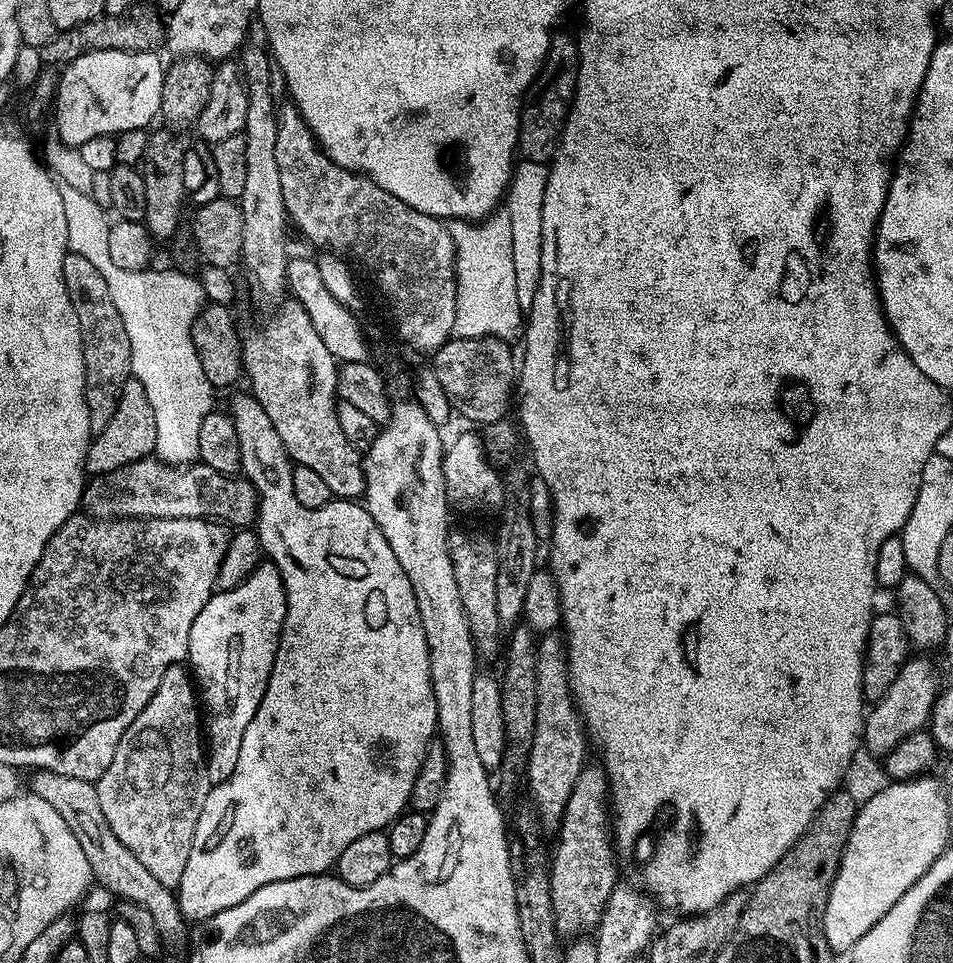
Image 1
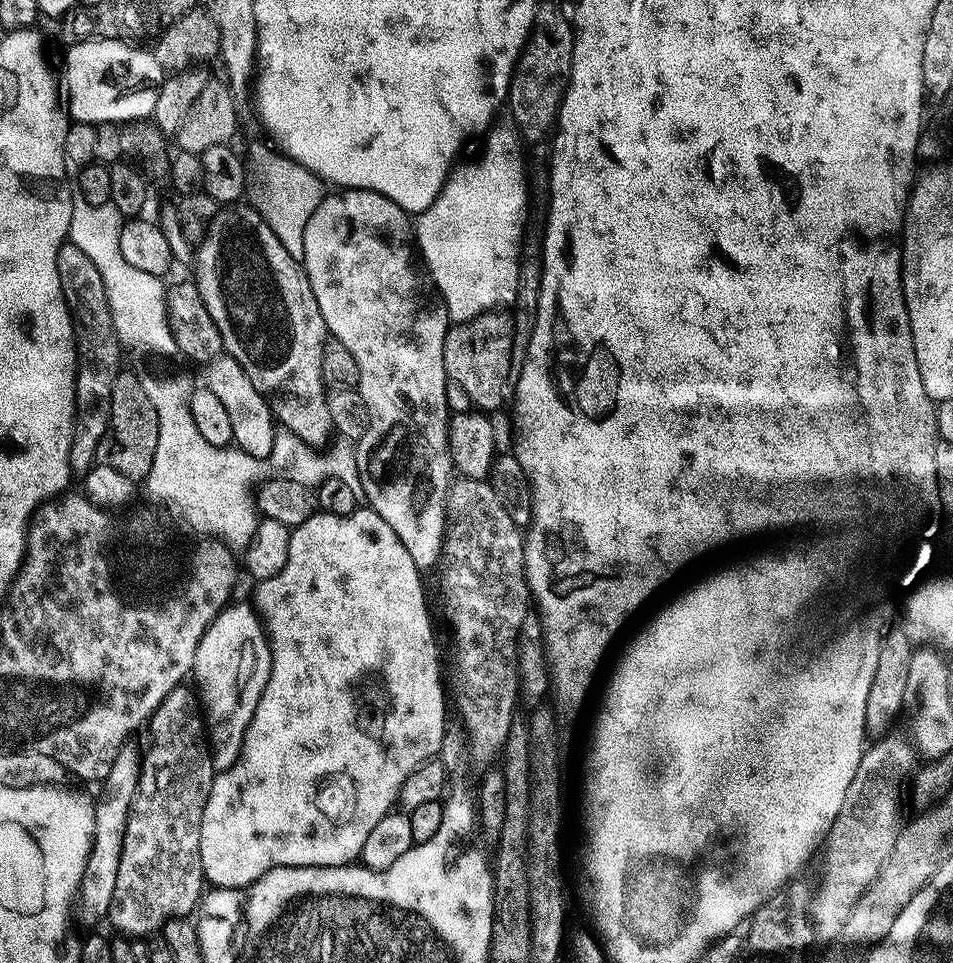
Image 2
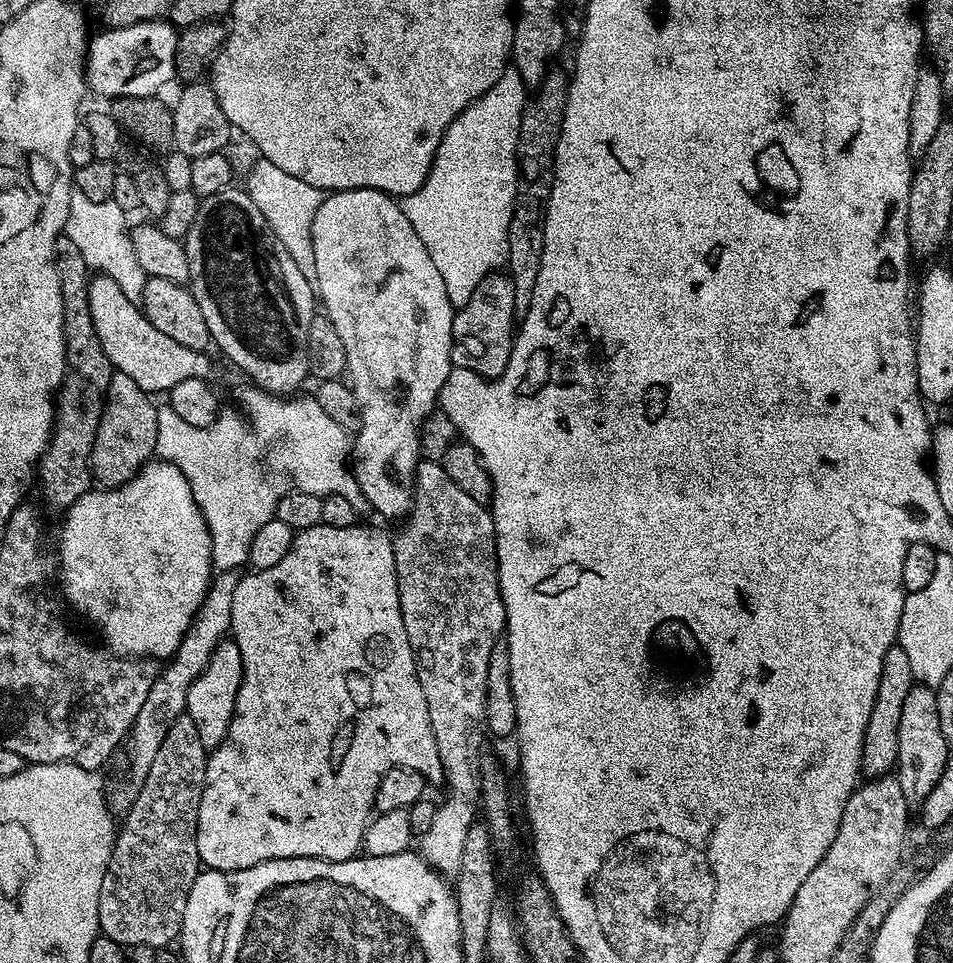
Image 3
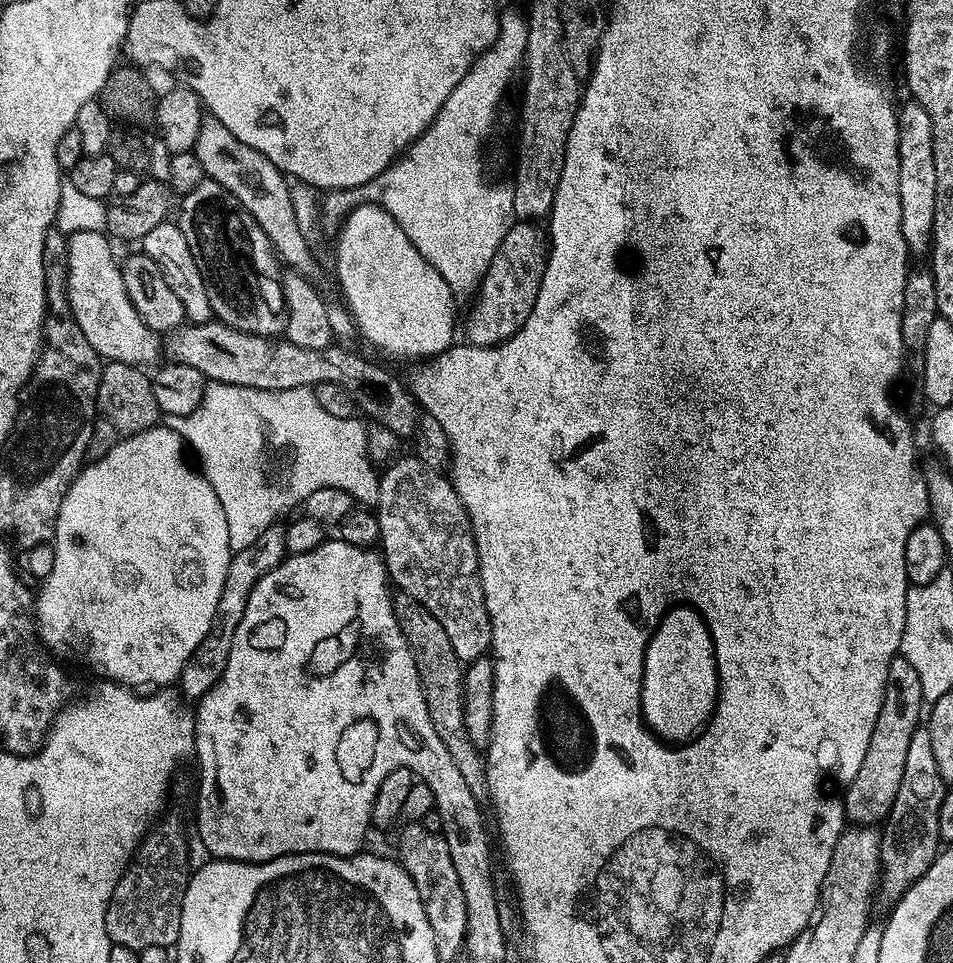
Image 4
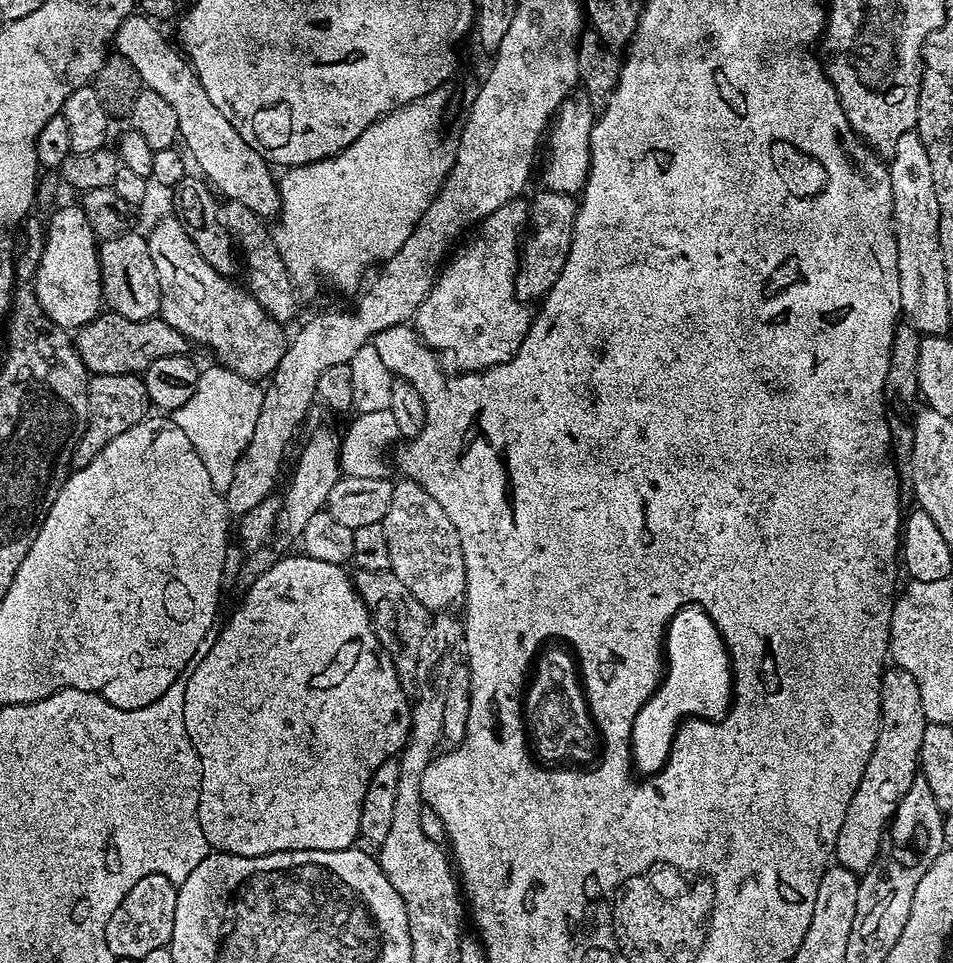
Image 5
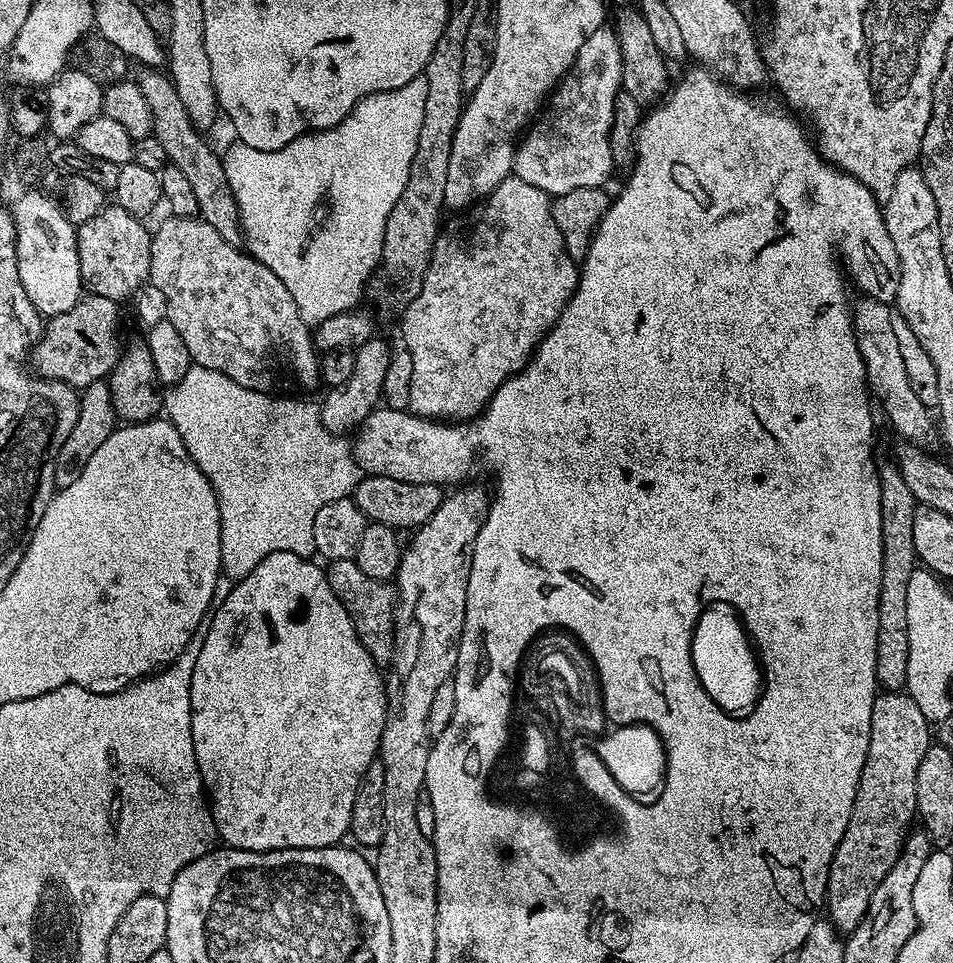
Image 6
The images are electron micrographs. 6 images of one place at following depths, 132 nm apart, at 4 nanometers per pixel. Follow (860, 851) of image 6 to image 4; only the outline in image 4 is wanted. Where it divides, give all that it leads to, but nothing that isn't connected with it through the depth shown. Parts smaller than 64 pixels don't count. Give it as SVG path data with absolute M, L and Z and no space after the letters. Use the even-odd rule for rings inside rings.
M897 654L886 674L882 710L878 710L878 722L874 722L874 734L870 734L866 758L862 758L858 774L854 774L842 792L844 818L849 825L876 826L888 819L898 794L898 786L902 786L902 769L906 766L910 738L914 738L917 728L921 727L925 708L926 701L917 671L904 656Z

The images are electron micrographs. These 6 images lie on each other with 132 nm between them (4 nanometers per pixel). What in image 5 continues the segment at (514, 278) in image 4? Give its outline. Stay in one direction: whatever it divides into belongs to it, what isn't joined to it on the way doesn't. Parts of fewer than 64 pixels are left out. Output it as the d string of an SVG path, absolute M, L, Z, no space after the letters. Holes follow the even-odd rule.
M540 190L530 200L530 231L522 244L522 259L516 269L516 297L525 302L539 301L547 296L554 286L566 258L570 258L570 246L574 242L574 222L578 200L575 195L566 192Z

